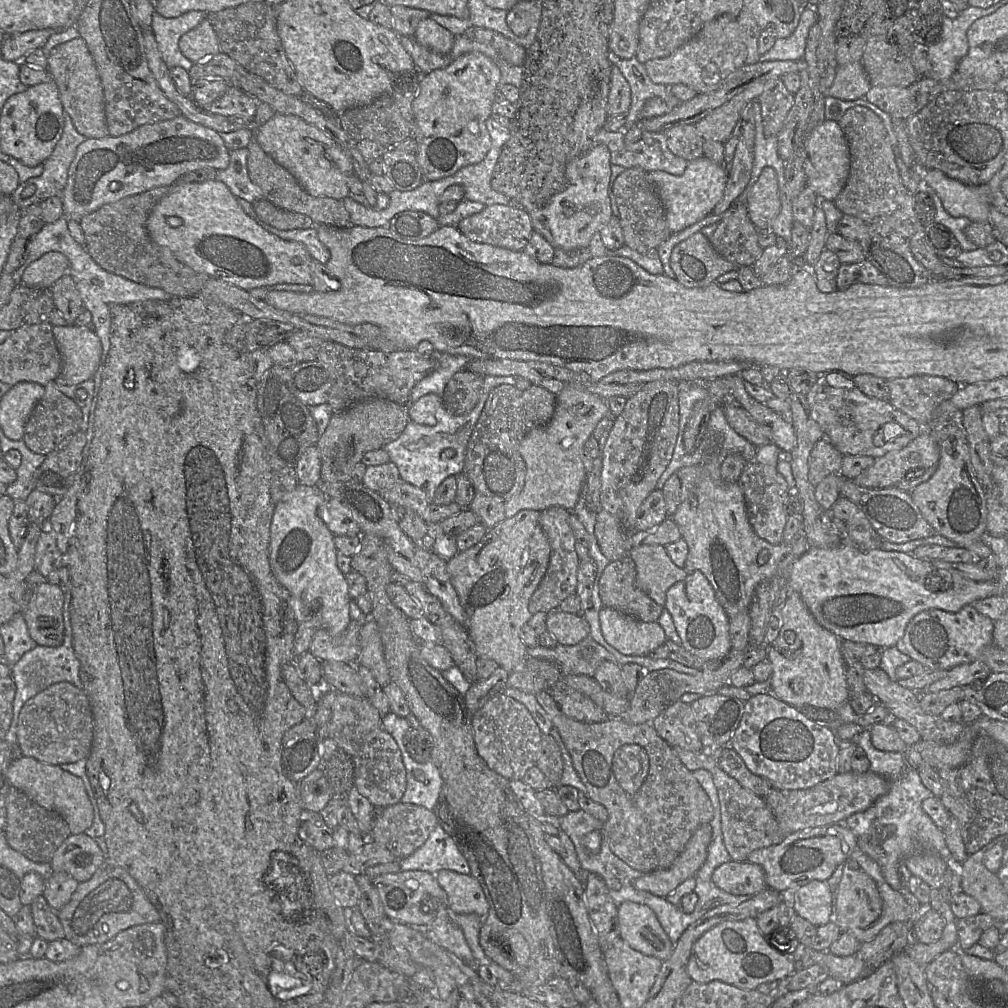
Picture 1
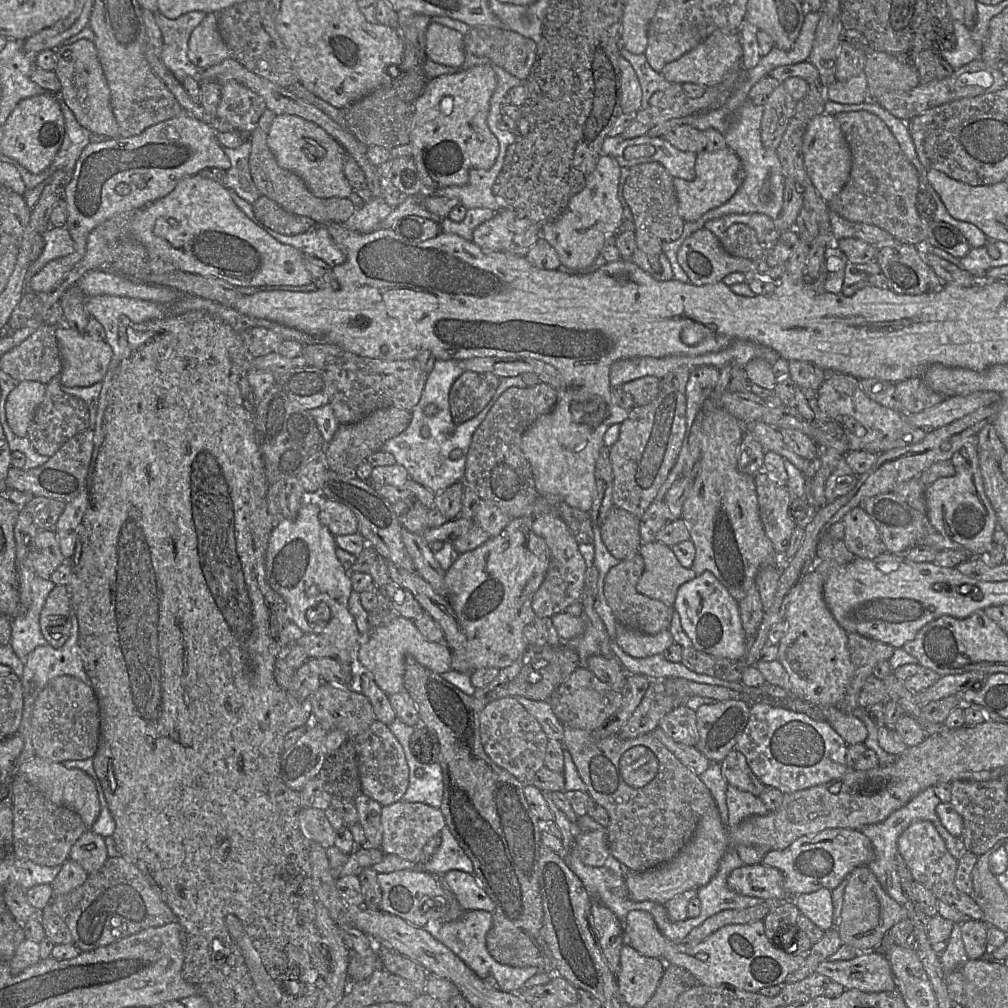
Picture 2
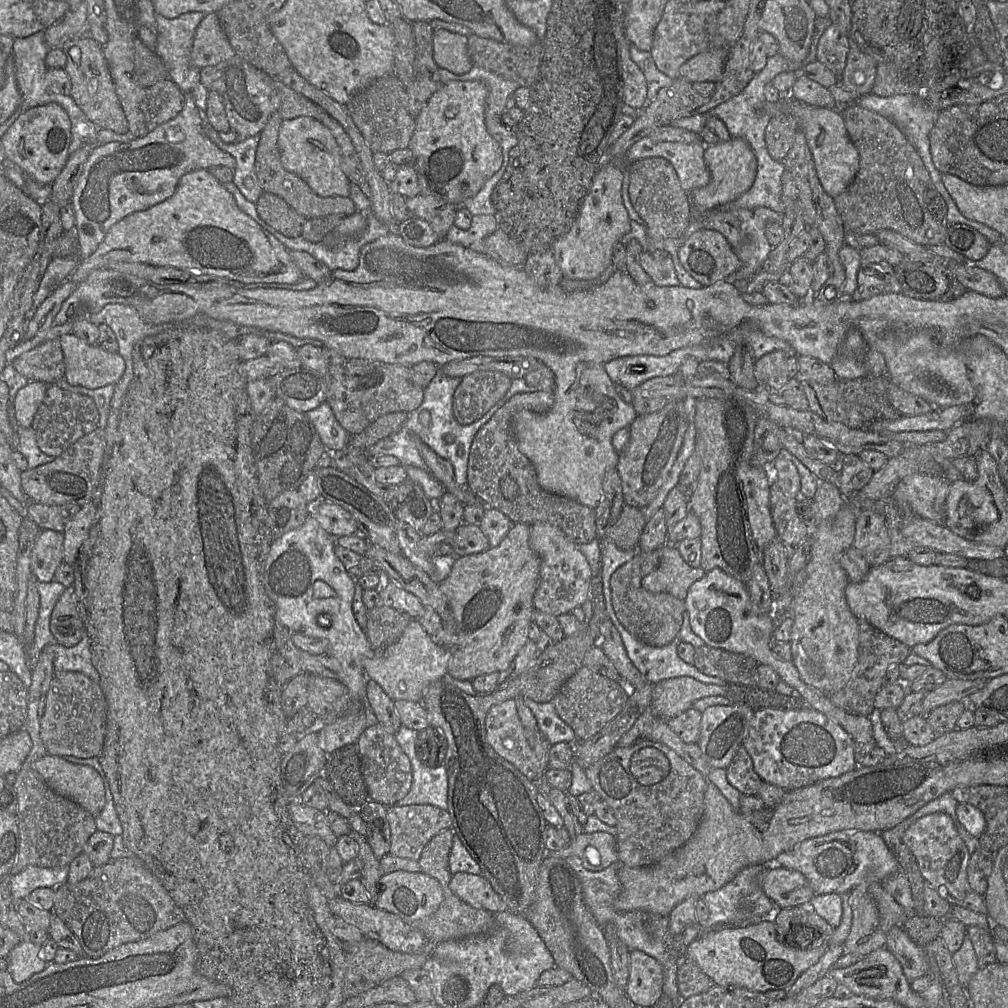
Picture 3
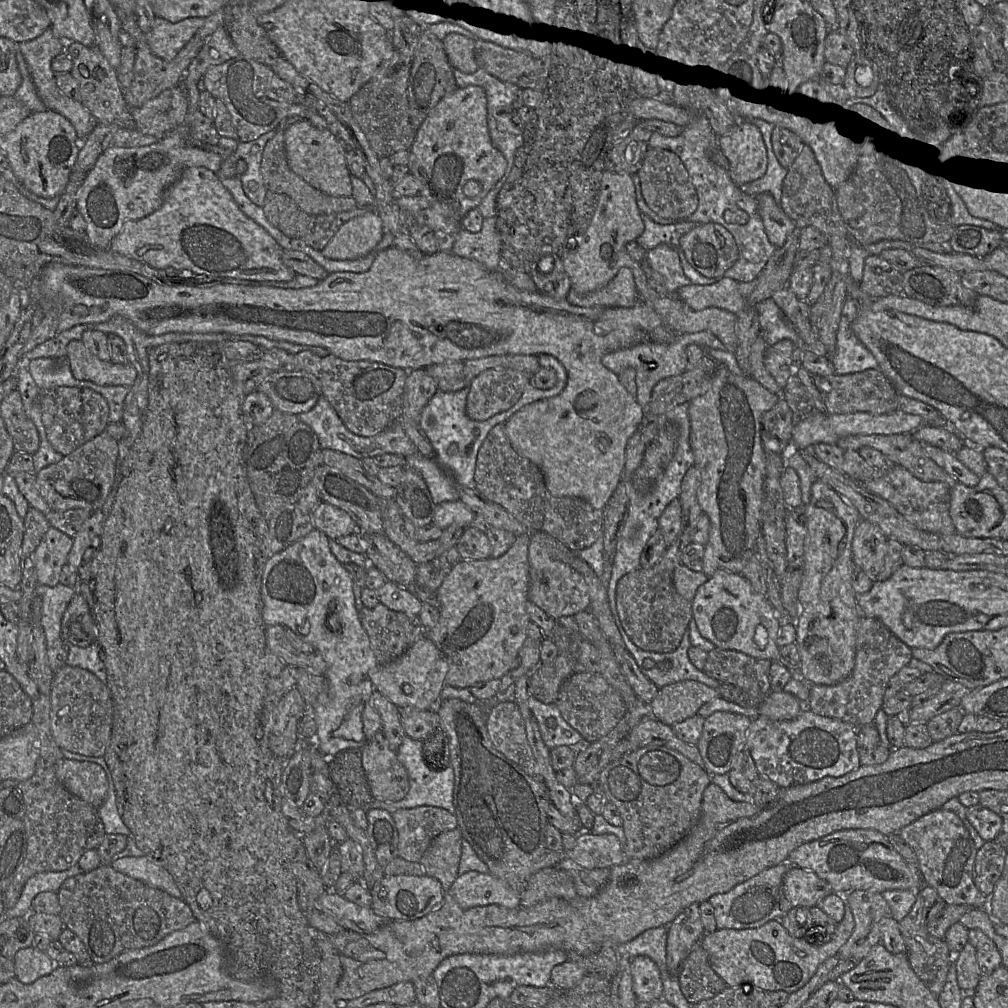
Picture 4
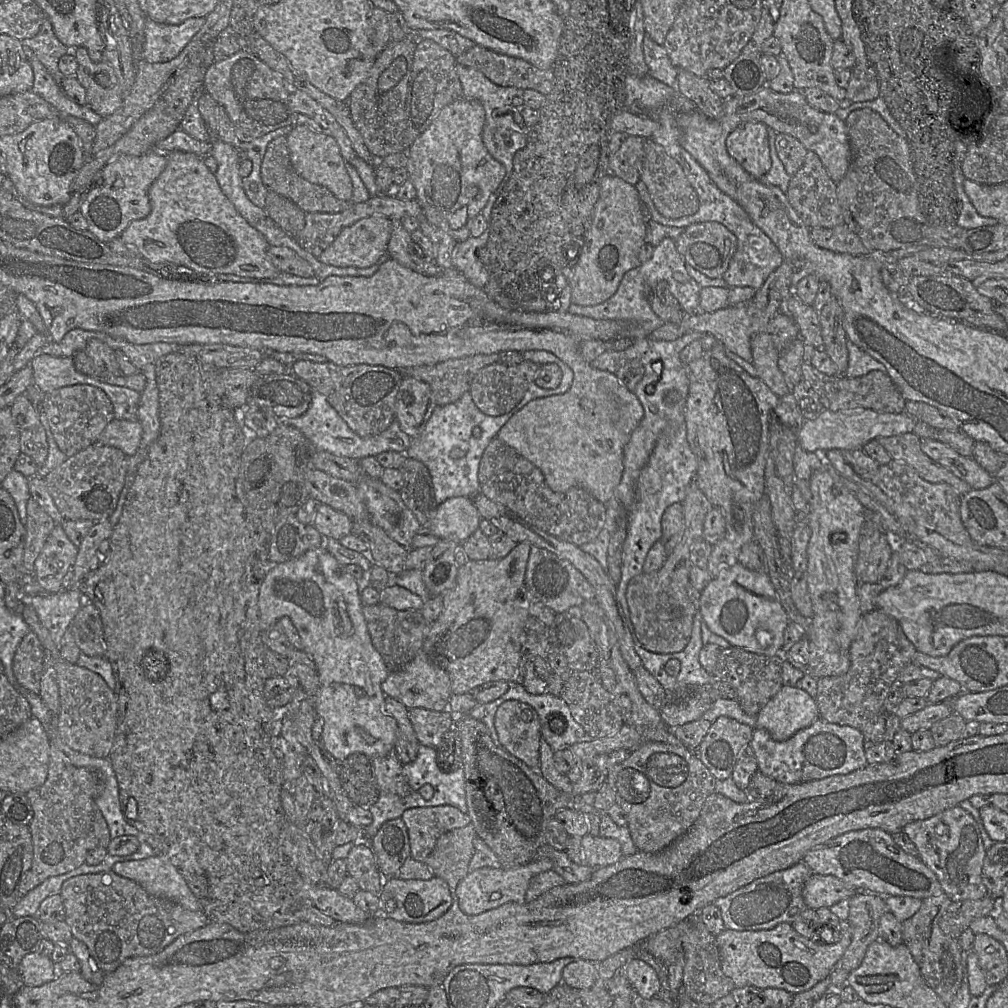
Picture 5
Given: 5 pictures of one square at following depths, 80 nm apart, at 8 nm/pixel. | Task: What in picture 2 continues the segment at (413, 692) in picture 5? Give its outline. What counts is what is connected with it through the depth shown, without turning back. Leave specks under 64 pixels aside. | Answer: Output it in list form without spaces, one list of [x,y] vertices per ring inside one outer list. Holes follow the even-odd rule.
[[[401,616],[363,635],[356,654],[356,667],[358,670],[371,672],[377,685],[390,696],[405,690],[403,678],[407,655],[411,655],[419,664],[440,675],[452,669],[452,653],[446,643],[427,640],[413,620]]]

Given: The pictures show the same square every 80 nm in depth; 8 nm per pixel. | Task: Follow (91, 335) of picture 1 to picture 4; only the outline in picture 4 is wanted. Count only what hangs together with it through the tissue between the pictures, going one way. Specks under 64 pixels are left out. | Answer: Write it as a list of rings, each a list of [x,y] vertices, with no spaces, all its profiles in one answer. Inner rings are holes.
[[[82,340],[68,343],[66,359],[77,380],[87,380],[102,386],[132,387],[137,378],[137,372],[132,365],[103,361],[90,351]]]

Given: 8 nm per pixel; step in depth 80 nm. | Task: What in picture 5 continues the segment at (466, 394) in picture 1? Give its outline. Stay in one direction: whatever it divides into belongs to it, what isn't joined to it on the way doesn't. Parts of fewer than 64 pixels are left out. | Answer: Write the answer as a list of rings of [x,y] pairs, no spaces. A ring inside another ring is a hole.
[[[530,361],[517,365],[491,364],[473,379],[470,393],[477,408],[488,416],[510,412],[534,383],[540,366]]]

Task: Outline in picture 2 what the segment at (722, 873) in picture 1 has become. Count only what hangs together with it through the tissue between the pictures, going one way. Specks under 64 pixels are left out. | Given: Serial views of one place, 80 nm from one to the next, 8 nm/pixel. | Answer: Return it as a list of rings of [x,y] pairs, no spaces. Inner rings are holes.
[[[762,864],[736,868],[727,878],[730,890],[775,903],[786,901],[789,897],[783,883],[781,871]]]

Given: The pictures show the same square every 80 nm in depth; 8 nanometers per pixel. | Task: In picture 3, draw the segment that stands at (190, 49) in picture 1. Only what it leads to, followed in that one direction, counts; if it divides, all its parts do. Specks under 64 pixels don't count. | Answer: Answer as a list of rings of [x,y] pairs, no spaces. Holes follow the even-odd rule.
[[[216,13],[205,14],[198,25],[190,61],[199,69],[215,66],[236,56]]]

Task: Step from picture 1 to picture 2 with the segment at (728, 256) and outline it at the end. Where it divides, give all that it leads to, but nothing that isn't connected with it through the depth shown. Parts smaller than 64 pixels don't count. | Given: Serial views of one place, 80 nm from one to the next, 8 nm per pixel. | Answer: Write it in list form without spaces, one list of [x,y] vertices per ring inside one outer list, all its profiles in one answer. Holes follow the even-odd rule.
[[[732,224],[718,238],[723,248],[732,256],[756,261],[766,256],[766,249],[758,240],[755,230],[745,224]]]

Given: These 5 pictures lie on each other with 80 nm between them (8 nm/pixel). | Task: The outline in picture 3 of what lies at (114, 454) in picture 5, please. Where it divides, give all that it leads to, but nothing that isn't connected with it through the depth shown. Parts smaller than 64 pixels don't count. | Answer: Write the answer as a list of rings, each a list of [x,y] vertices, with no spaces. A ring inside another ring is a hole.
[[[104,429],[82,436],[51,462],[21,472],[21,487],[30,499],[43,505],[84,505],[95,502],[99,492],[101,466],[105,452]]]

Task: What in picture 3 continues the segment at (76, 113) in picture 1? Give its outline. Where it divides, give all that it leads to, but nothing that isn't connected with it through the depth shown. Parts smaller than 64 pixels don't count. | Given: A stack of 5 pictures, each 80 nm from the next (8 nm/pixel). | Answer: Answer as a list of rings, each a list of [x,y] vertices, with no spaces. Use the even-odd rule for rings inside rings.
[[[91,38],[69,40],[63,45],[67,57],[64,67],[71,80],[70,97],[98,128],[112,130],[118,134],[128,132],[129,125],[116,94],[115,85],[102,52],[102,46]]]

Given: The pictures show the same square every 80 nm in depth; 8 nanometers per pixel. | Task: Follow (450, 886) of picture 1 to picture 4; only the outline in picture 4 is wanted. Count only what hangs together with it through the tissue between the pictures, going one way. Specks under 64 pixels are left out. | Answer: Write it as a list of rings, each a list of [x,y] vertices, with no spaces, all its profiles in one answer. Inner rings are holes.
[[[469,871],[459,874],[449,889],[463,909],[491,904],[514,909],[520,906],[521,891],[490,873]]]

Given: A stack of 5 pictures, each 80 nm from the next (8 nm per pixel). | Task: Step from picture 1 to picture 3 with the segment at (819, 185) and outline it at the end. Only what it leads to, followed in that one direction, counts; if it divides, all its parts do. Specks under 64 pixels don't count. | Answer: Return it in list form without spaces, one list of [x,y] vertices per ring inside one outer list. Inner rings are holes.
[[[788,92],[781,93],[783,97],[777,101],[766,101],[762,111],[770,118],[785,114],[795,119],[805,135],[823,189],[835,198],[850,185],[859,168],[859,153],[847,134],[841,113],[836,109],[812,106],[787,94]]]

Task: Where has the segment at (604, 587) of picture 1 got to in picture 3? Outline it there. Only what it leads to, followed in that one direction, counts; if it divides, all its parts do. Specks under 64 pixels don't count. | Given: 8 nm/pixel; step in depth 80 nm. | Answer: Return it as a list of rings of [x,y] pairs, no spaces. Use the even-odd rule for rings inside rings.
[[[660,549],[638,552],[631,560],[620,566],[610,578],[612,604],[620,623],[632,636],[653,647],[666,646],[677,637],[686,611],[683,600],[667,592],[649,592],[641,585],[641,580],[657,568],[660,559]]]

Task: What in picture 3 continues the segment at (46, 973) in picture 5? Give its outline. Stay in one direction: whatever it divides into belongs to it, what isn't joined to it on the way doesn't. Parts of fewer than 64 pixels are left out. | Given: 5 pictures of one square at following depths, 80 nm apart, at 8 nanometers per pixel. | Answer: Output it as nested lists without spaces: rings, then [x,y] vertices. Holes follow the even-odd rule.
[[[23,940],[9,952],[7,970],[16,983],[22,983],[45,969],[47,962],[40,957],[40,948],[29,940]]]

